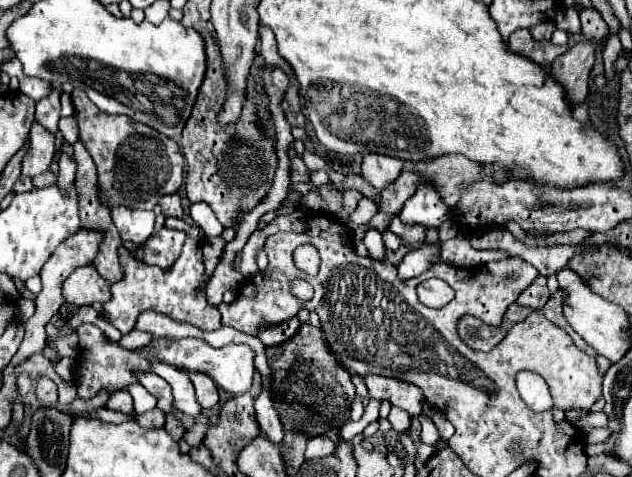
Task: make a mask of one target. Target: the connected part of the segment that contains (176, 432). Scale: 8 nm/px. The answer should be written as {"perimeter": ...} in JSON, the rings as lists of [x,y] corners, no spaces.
{"perimeter":[[[166,414],[166,426],[164,426],[164,430],[178,442],[182,436],[184,436],[184,428],[180,426],[180,422],[176,422],[176,420],[172,420],[172,416],[170,414]]]}

